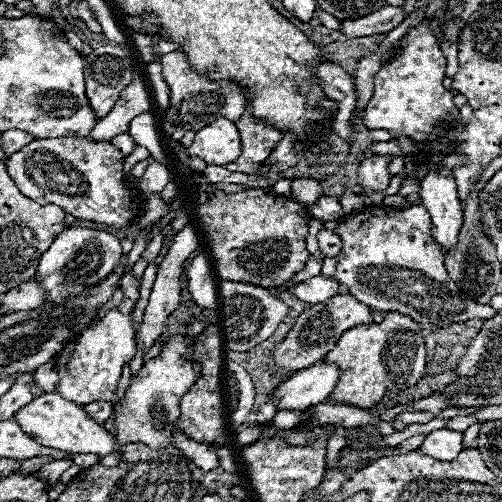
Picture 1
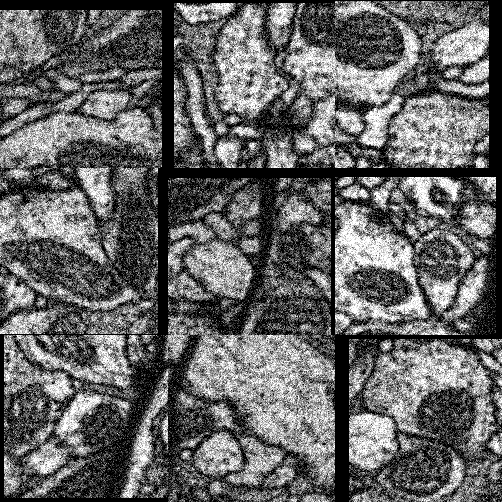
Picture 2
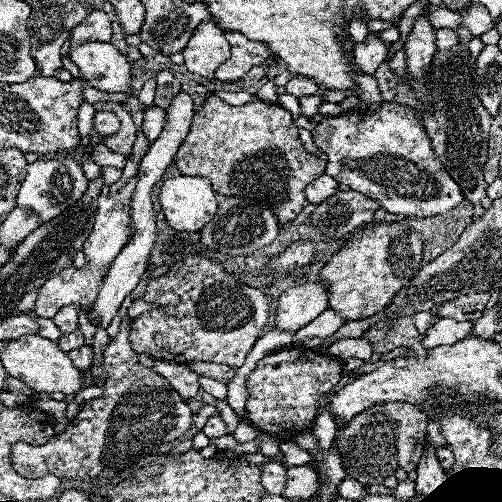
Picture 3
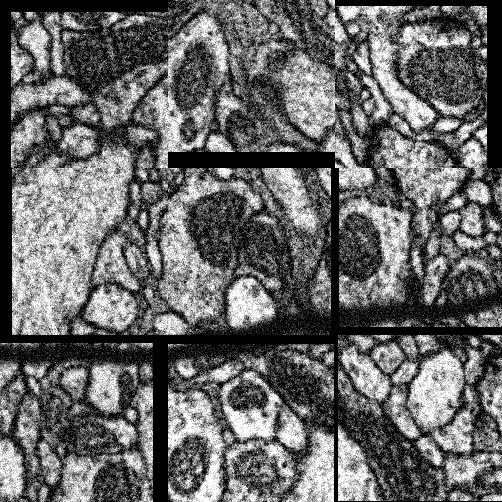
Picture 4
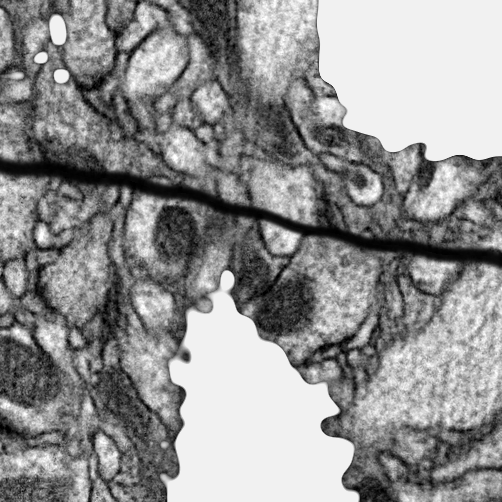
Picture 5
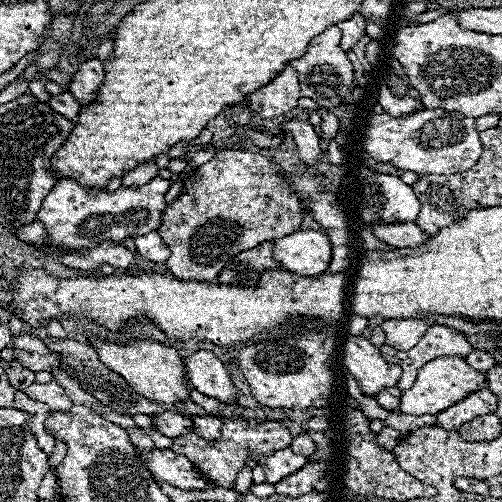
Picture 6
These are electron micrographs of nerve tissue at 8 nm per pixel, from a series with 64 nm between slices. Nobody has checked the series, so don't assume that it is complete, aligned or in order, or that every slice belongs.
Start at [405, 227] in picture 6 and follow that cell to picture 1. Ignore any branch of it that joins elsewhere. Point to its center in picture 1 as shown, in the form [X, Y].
[28, 297]

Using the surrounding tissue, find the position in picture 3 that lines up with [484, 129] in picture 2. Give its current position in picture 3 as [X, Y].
[335, 379]

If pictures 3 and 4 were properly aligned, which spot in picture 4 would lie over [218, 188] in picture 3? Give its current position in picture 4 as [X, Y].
[231, 276]

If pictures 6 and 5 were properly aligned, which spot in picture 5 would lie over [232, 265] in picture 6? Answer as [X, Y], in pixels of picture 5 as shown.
[260, 287]

